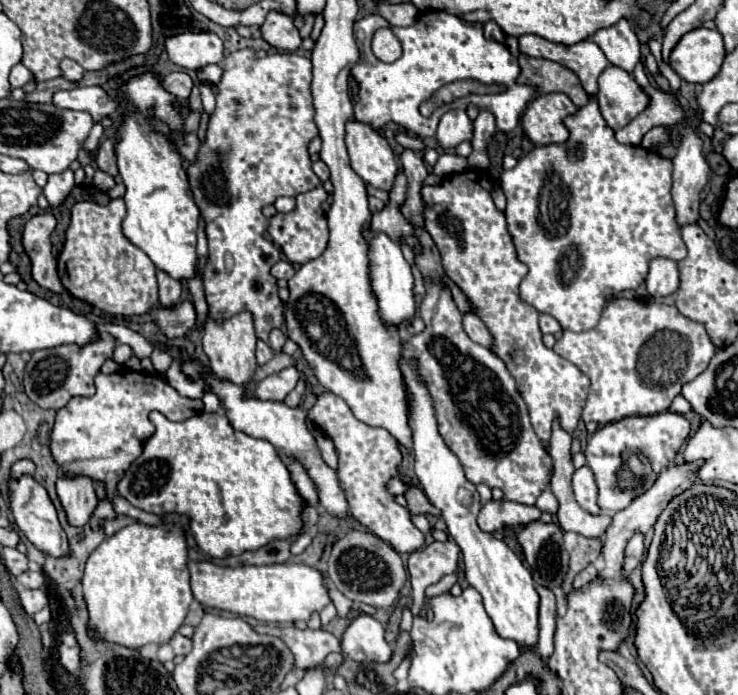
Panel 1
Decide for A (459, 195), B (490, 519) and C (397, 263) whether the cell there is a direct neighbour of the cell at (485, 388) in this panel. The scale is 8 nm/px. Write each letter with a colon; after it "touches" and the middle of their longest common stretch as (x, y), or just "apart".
A: touches (522, 397)
B: touches (518, 501)
C: touches (414, 315)

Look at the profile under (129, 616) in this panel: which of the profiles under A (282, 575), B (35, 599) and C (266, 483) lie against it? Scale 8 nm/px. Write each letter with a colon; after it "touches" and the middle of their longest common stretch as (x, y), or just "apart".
A: touches (189, 580)
B: apart
C: touches (179, 515)

